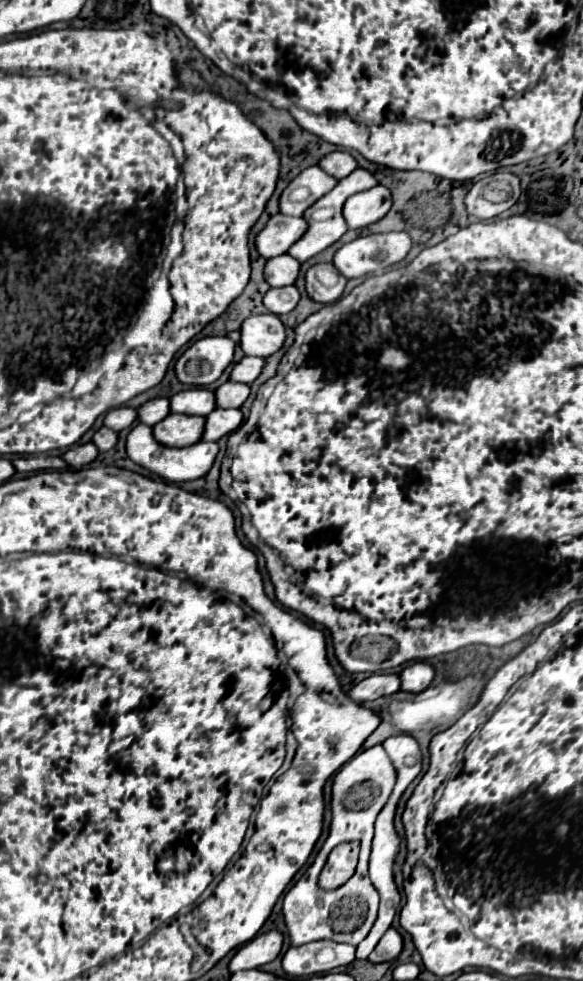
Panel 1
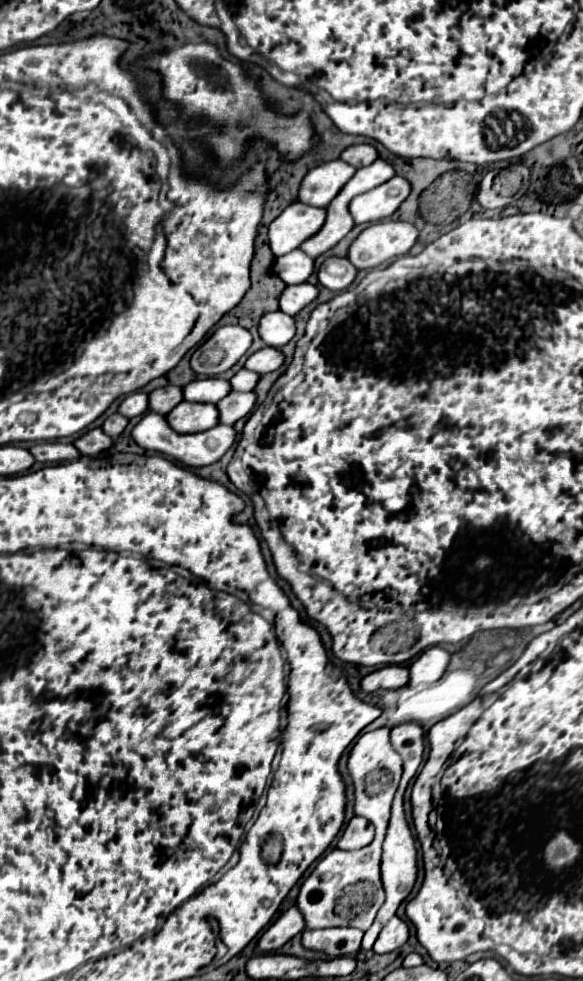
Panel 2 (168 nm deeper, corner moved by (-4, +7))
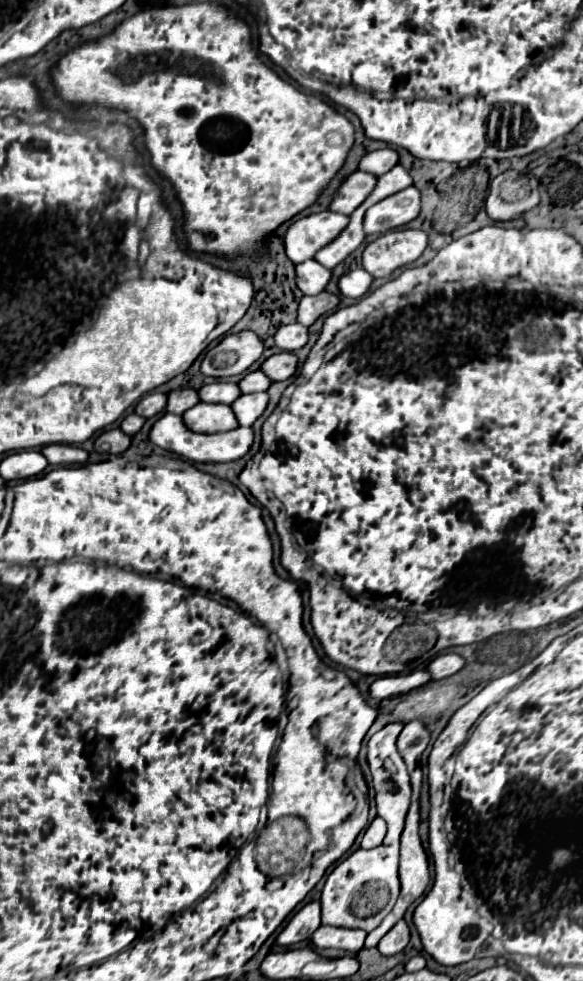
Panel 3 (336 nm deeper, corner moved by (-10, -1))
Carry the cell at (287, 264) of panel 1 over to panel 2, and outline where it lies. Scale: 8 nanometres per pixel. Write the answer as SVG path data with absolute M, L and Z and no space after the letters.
M293 250L285 256L275 258L275 274L285 284L301 284L313 272L313 258L301 250Z

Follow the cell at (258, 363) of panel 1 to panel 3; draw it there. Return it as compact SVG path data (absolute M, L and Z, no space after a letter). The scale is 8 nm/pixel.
M281 352L275 354L271 358L267 358L261 366L261 370L273 380L273 382L281 382L281 380L289 380L295 370L297 370L297 356L291 352Z

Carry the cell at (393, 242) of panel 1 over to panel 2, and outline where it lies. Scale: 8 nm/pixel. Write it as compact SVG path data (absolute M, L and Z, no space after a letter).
M377 222L353 240L347 258L357 270L369 270L395 256L407 254L417 236L417 228L409 222Z

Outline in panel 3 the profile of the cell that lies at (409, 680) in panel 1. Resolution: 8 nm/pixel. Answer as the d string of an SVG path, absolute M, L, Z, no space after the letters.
M447 652L447 654L439 654L439 656L427 666L427 670L431 672L431 678L433 678L433 680L443 680L443 678L449 678L449 676L457 674L463 666L465 666L465 660L463 660L459 654Z

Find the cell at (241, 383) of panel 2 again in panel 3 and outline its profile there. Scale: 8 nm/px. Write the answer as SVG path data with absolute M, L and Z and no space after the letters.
M261 370L257 372L247 372L245 378L239 382L239 388L241 392L249 394L249 392L263 392L271 386L271 378L267 378Z

